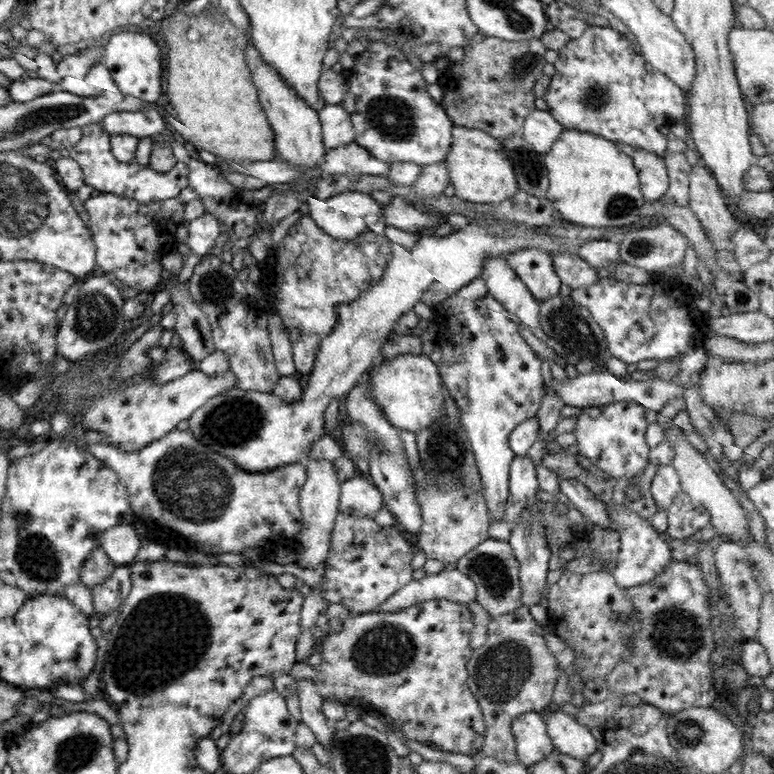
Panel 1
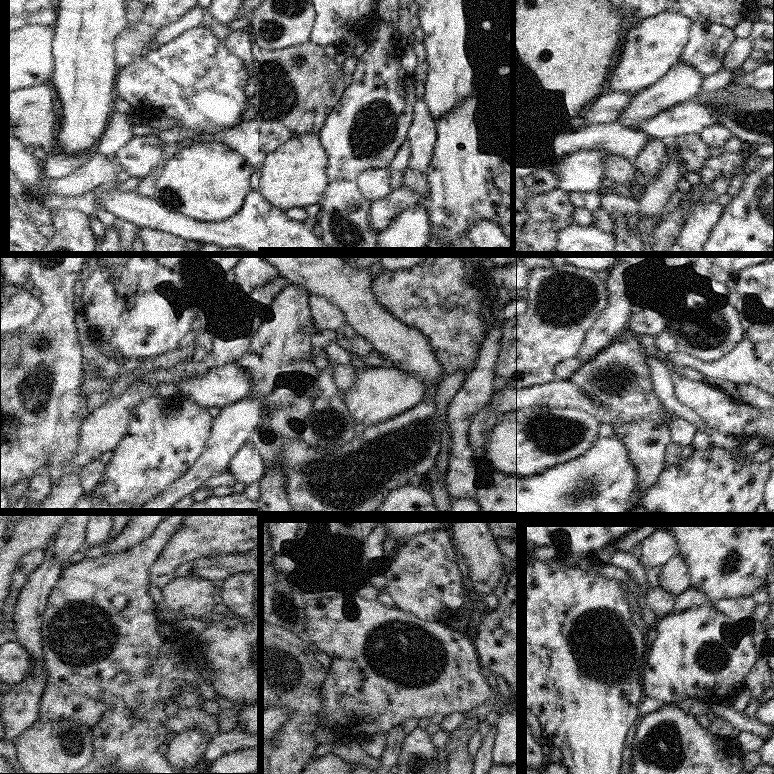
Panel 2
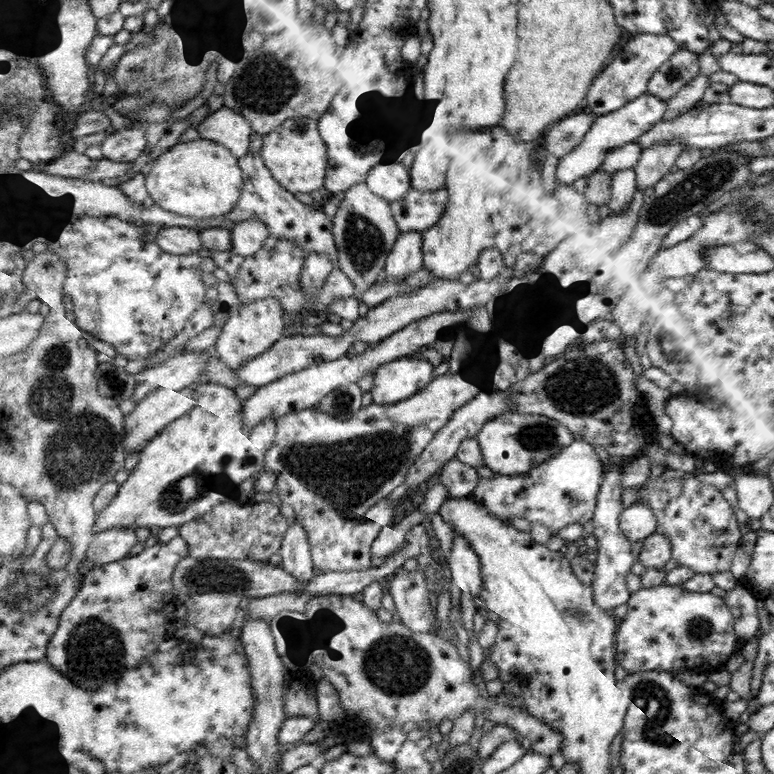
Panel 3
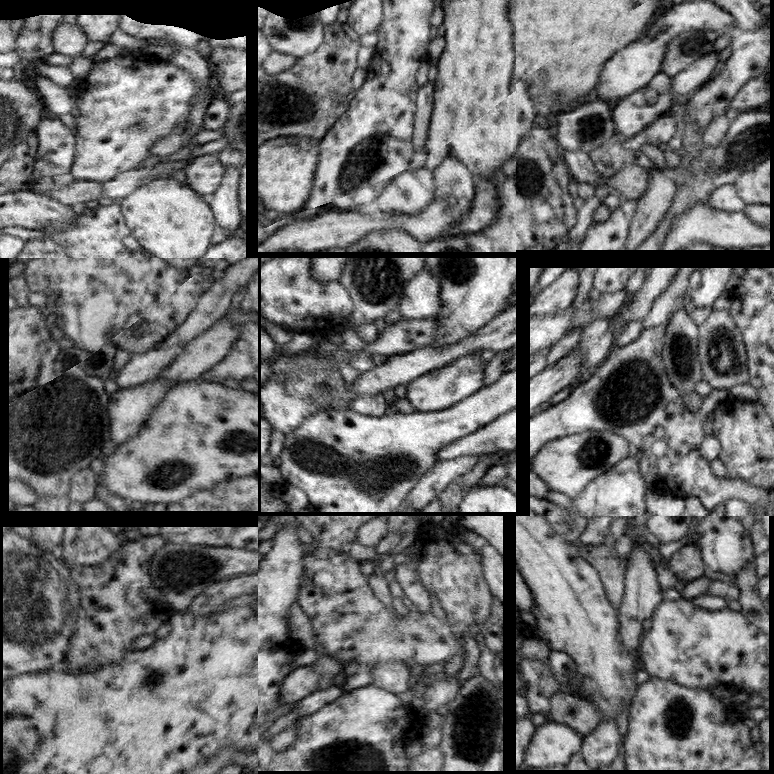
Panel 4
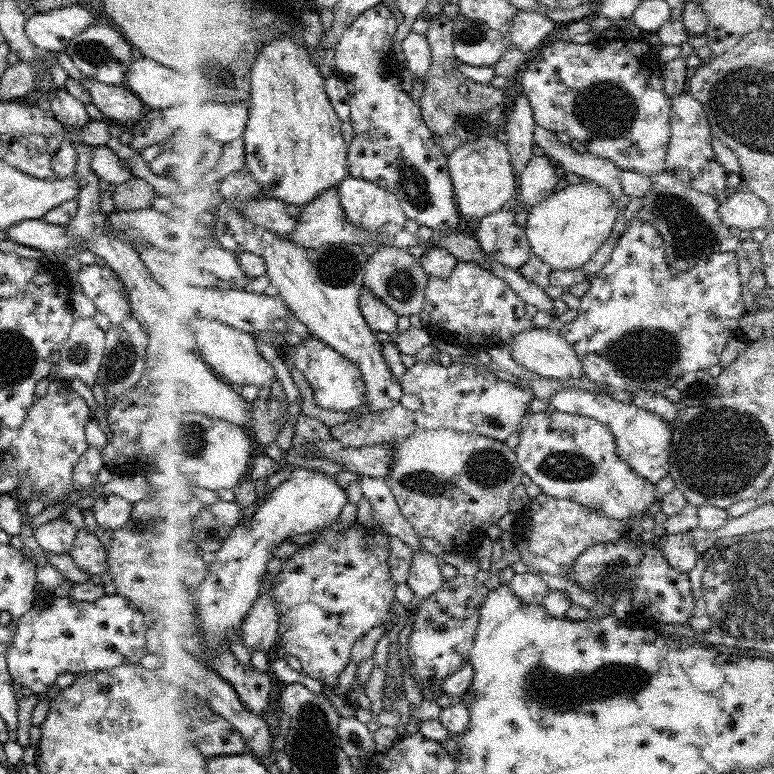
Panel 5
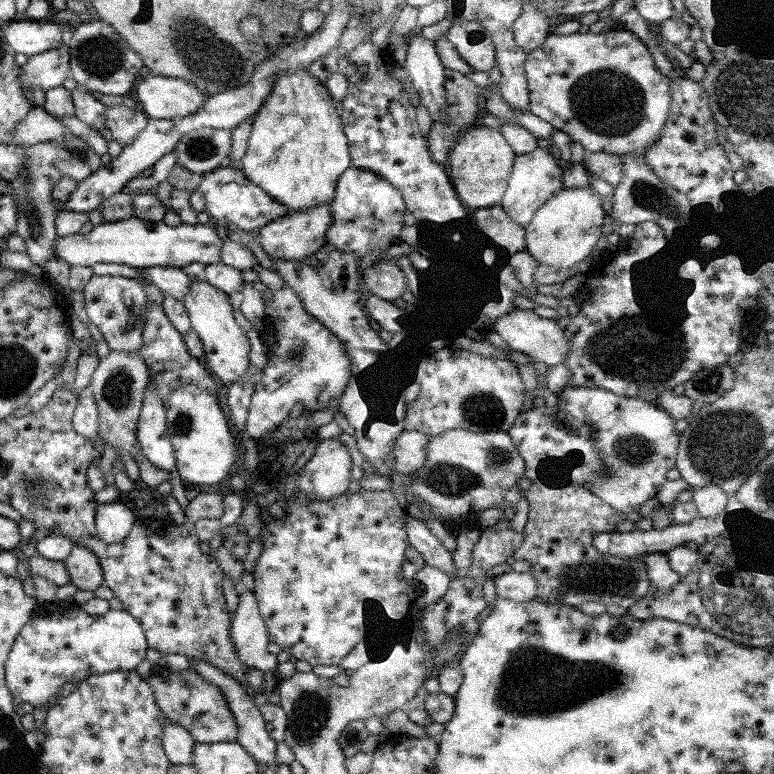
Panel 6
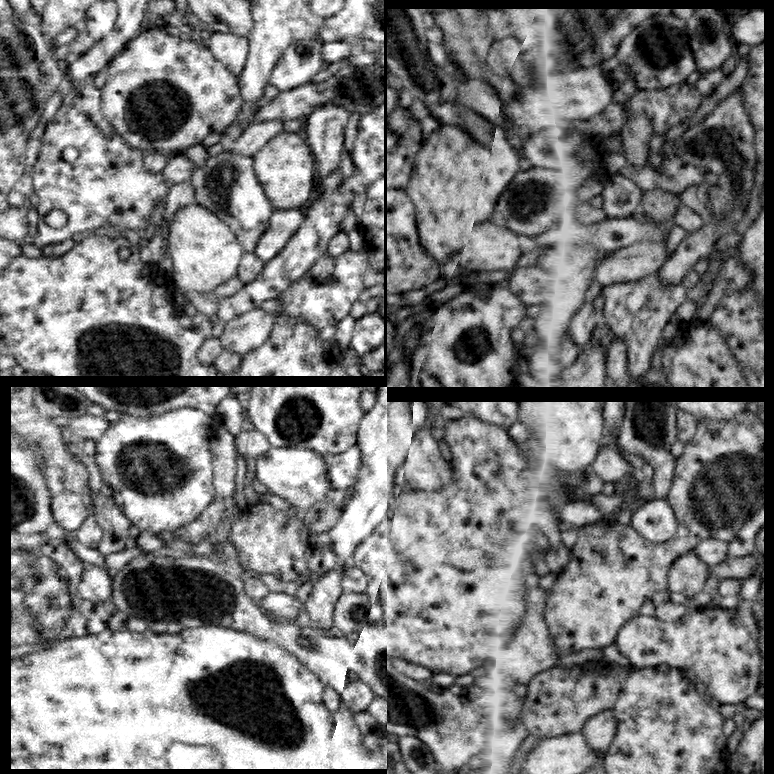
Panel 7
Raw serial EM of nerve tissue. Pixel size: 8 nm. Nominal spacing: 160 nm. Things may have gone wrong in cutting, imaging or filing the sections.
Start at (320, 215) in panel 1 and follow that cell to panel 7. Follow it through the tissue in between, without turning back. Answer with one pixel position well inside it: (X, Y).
(370, 333)

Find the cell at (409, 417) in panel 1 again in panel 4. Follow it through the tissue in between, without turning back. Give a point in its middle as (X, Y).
(447, 387)

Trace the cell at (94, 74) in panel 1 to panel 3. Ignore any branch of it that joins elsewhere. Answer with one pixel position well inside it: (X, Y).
(611, 131)

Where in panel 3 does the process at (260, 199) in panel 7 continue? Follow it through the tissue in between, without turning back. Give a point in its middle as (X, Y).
(228, 127)

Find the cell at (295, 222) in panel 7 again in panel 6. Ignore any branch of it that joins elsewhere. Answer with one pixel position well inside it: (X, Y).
(504, 238)

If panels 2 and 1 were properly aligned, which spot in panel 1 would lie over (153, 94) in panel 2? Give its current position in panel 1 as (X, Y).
(646, 100)

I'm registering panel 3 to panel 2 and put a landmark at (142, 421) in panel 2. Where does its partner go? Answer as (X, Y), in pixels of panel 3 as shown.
(168, 429)

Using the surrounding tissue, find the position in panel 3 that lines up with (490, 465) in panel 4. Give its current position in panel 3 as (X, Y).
(459, 459)

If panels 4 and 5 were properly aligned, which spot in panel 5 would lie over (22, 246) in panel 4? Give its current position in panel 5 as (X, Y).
(727, 247)

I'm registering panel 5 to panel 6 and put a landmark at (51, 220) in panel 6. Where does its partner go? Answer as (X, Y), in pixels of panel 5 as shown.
(51, 211)

